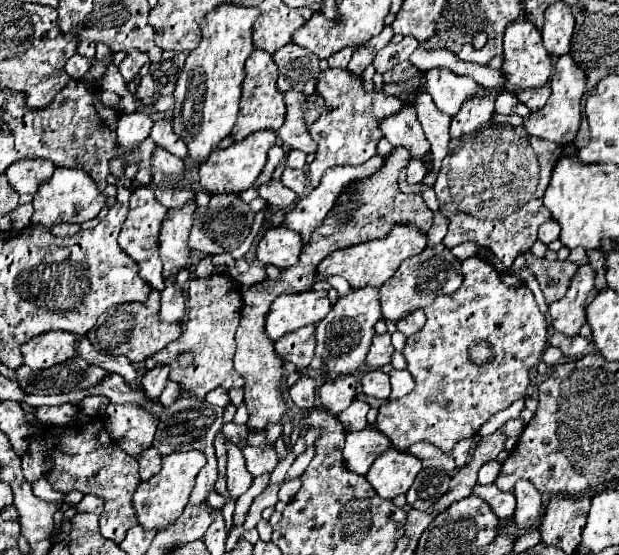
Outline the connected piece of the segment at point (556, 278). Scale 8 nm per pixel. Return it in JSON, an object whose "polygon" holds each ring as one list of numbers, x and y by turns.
{"polygon":[[524,253,530,271,536,275,540,289,544,291,546,303,554,303,562,299,562,295,568,291,568,285,578,269,578,263,572,261,548,261,548,259,536,259,532,253]]}

